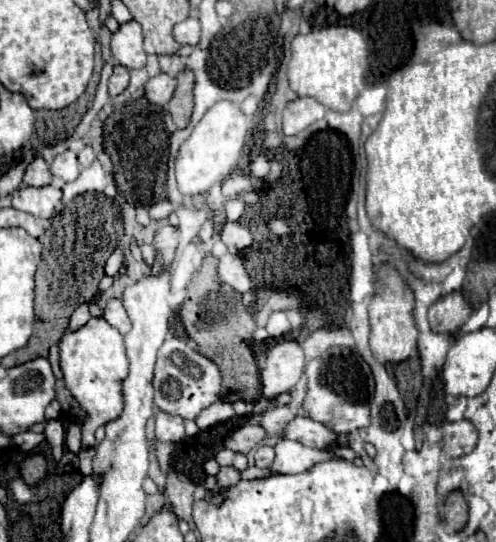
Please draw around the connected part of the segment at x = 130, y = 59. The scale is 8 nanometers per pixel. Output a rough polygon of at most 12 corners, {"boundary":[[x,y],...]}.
{"boundary":[[128,22],[112,34],[112,54],[124,68],[144,68],[142,28]]}

